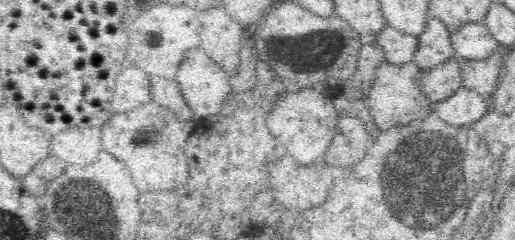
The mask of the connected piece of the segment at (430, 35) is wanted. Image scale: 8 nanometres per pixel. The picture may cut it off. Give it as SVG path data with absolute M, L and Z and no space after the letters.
M425 17L426 28L422 34L418 34L418 46L414 53L416 64L426 70L446 62L455 56L450 42L450 32L446 30L445 24L436 18Z

